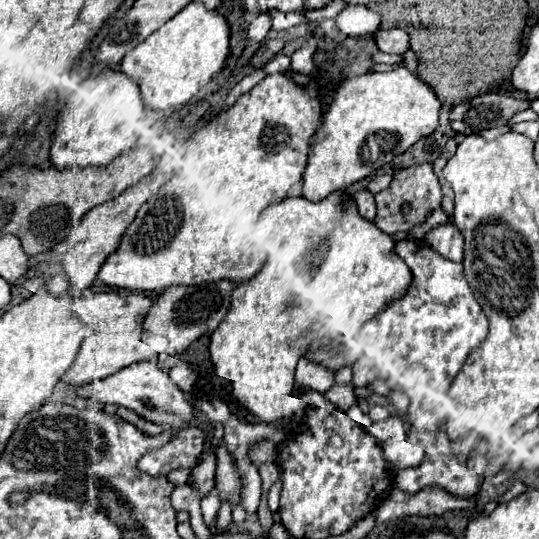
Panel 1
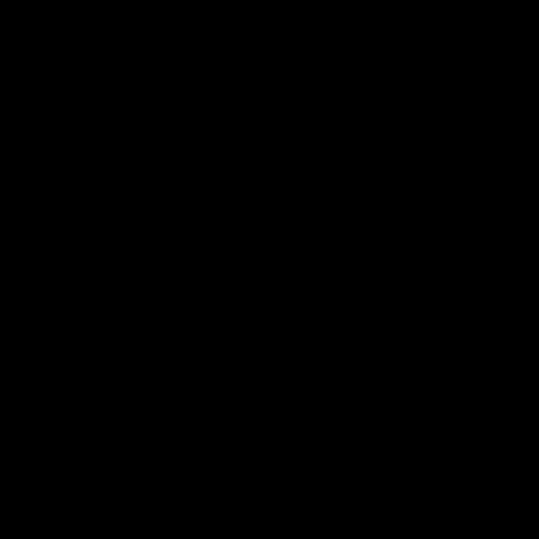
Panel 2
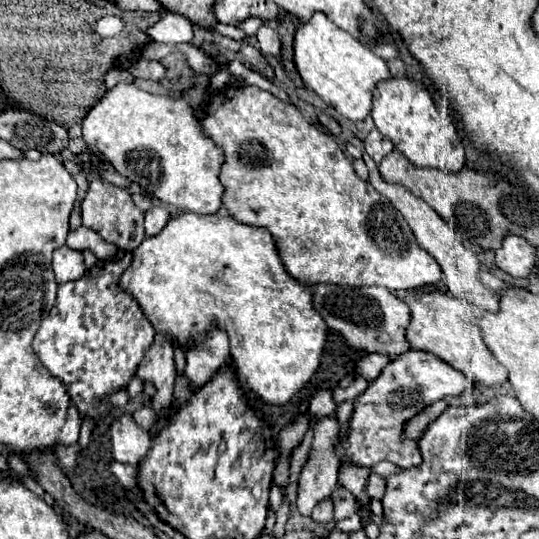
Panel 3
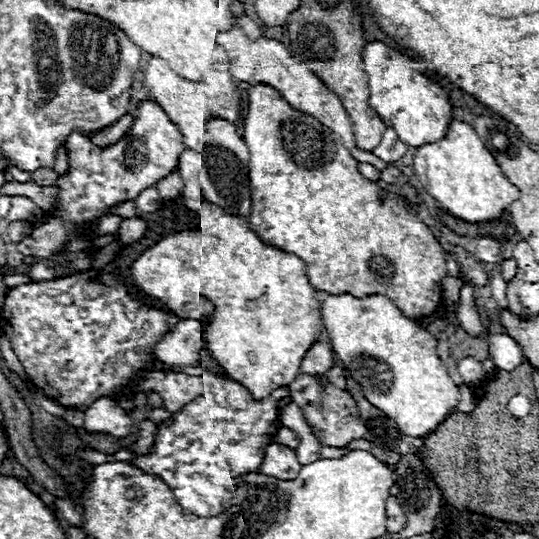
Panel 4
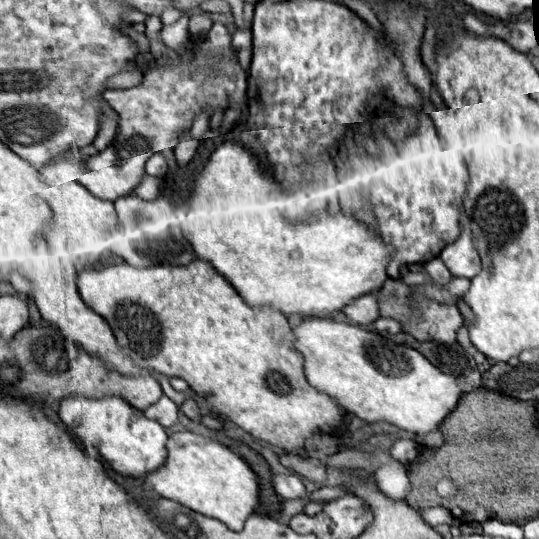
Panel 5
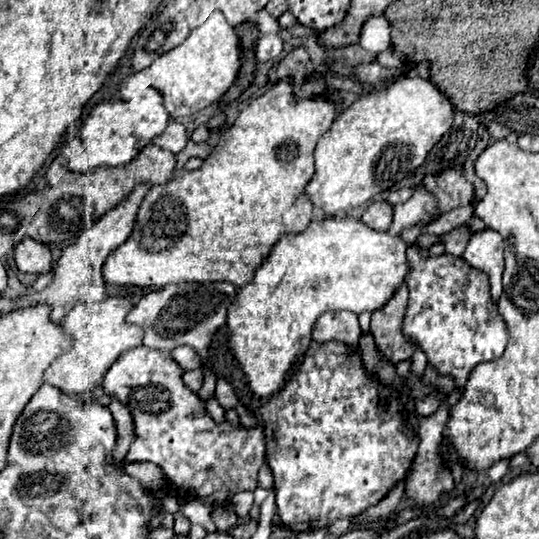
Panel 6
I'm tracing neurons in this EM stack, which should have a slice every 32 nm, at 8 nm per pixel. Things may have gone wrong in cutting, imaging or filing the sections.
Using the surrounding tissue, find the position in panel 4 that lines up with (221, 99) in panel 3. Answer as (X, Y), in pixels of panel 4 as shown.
(435, 303)

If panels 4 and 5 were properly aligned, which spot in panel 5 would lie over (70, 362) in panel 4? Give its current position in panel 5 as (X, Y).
(333, 51)

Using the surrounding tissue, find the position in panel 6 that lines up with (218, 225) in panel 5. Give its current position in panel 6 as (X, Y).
(263, 315)

